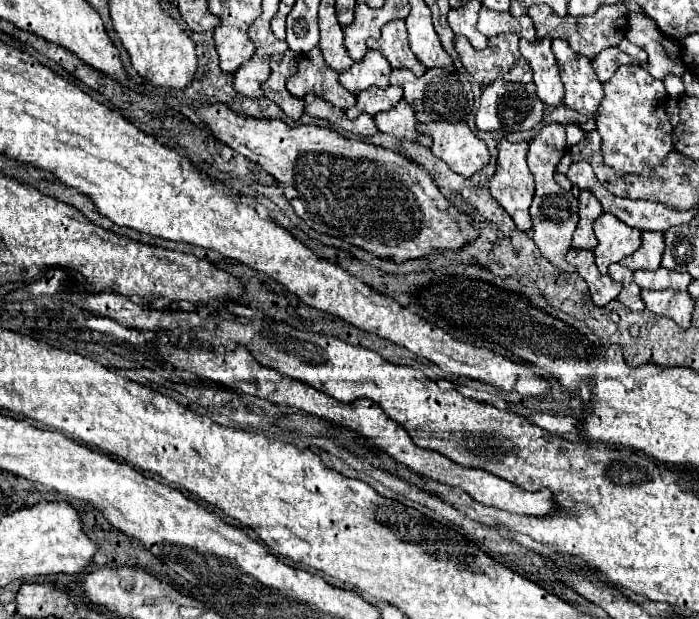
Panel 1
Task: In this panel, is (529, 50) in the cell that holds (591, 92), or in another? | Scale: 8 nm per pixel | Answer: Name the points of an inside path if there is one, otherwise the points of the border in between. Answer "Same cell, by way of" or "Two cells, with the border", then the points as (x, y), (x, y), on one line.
Two cells, with the border (552, 39), (552, 51), (555, 55), (555, 58), (557, 59), (559, 76), (564, 86), (563, 103)

